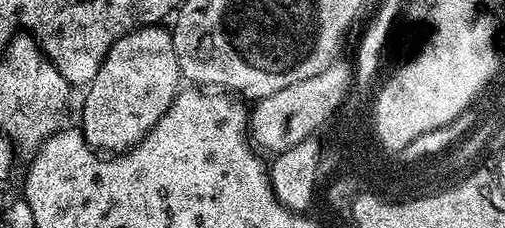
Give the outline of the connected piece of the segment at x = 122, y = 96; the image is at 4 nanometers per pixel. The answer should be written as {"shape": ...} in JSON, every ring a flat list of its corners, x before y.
{"shape":[[160,24,139,26,137,30,130,31,112,45,98,68,98,76,94,76,92,83,83,91,84,107,80,110,79,129,89,146,97,152,131,150,152,131,158,120,162,120,162,116,168,111,181,89,182,75,178,56,174,52,171,29]]}

